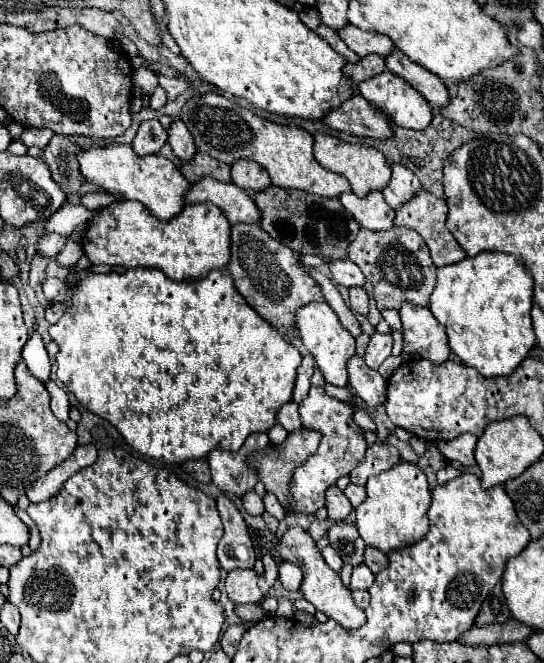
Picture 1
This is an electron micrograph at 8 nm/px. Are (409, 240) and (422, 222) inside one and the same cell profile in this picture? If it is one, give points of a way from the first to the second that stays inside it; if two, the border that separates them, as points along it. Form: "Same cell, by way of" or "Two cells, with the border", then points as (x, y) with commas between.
Two cells, with the border (395, 225), (411, 228), (422, 236), (424, 242), (428, 245), (432, 262), (434, 262), (437, 268)

